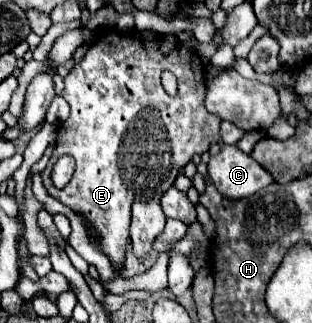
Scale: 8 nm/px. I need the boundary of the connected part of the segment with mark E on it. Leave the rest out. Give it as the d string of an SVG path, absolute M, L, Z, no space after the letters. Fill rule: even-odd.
M133 31L121 35L101 35L85 53L85 57L67 73L63 99L71 105L69 117L59 125L57 147L49 165L43 169L43 185L47 193L73 211L81 213L103 237L101 249L111 259L115 269L121 269L125 259L125 249L129 243L129 223L131 223L131 205L135 199L153 199L161 195L175 183L177 173L191 161L197 153L205 153L213 141L219 139L221 119L213 113L207 117L203 105L205 99L205 67L197 53L189 53L187 47L177 39L175 47L163 55L161 53L163 37L155 31ZM161 71L171 71L177 77L179 91L175 97L169 97L161 85ZM61 155L71 155L75 159L75 173L63 189L51 185L51 171L55 161Z

